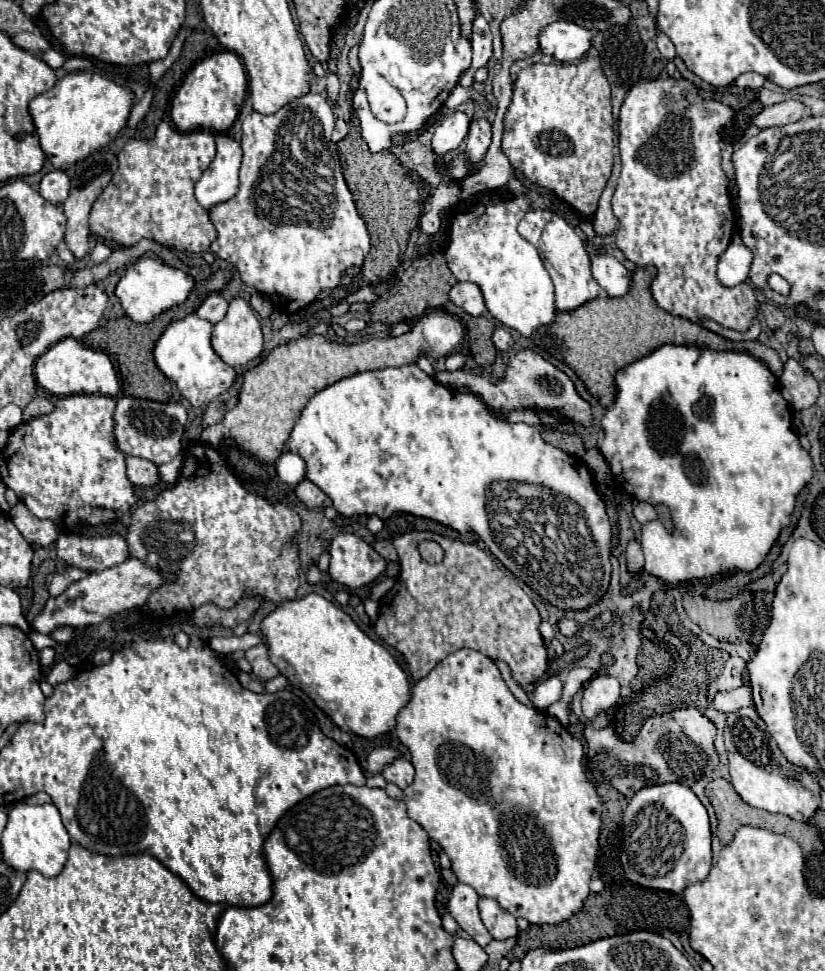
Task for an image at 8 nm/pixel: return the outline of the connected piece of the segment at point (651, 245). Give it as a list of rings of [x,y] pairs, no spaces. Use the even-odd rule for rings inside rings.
[[[655,79],[651,85],[639,81],[639,85],[629,91],[619,113],[621,175],[613,195],[613,215],[619,219],[615,243],[635,265],[653,265],[657,269],[651,281],[651,295],[661,309],[695,323],[699,317],[707,317],[723,327],[747,331],[751,319],[757,315],[753,287],[748,281],[739,287],[723,287],[717,279],[719,255],[723,255],[731,243],[735,221],[727,193],[727,177],[721,171],[719,149],[719,129],[729,123],[731,117],[731,107],[701,99],[697,87],[687,79]]]

